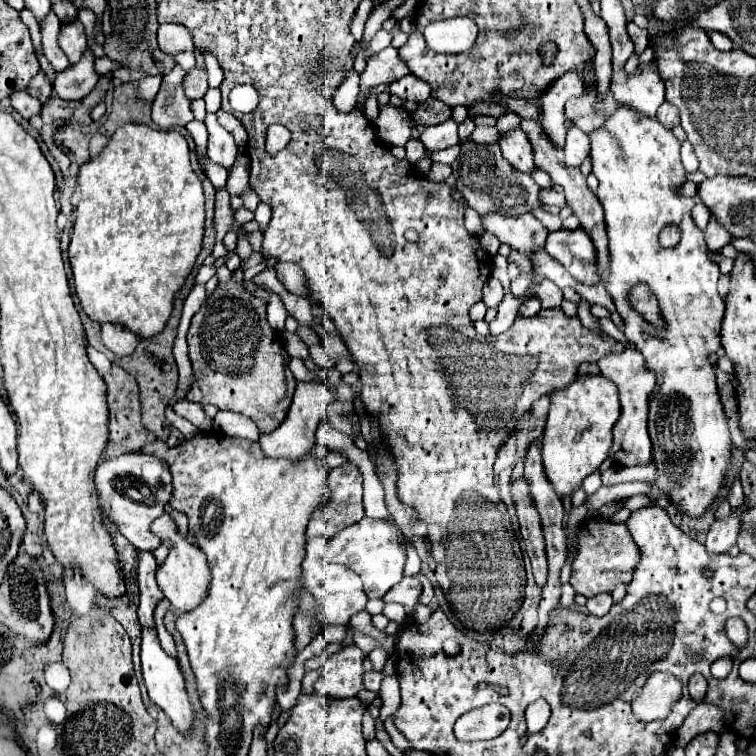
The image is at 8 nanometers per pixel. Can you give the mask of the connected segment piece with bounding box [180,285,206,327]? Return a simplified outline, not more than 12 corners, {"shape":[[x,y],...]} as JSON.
{"shape":[[194,285],[184,301],[180,325],[190,327],[192,315],[204,305],[204,285]]}

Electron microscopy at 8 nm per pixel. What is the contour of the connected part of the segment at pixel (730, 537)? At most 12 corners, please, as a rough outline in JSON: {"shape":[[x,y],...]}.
{"shape":[[738,513],[714,521],[706,535],[708,553],[728,553],[740,531]]}

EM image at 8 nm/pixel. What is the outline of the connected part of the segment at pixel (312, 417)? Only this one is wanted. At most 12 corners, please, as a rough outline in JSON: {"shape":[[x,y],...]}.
{"shape":[[298,383],[278,429],[260,435],[266,457],[304,459],[334,401],[322,383]]}

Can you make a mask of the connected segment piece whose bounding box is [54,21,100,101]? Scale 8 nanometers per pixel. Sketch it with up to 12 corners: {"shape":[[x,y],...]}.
{"shape":[[100,21],[88,41],[86,55],[54,81],[60,99],[80,101],[98,83],[94,53],[90,43],[96,39]]}

